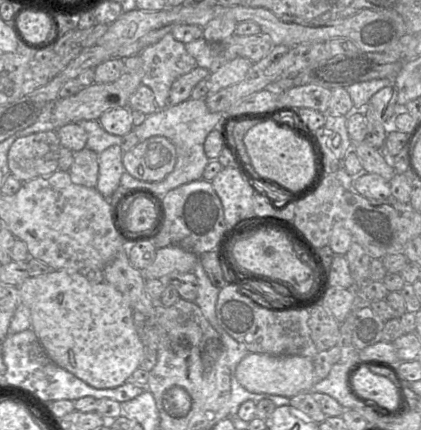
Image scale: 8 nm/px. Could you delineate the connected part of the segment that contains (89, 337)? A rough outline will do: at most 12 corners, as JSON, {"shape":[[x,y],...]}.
{"shape":[[52,270],[18,288],[48,356],[95,389],[144,357],[106,281]]}

